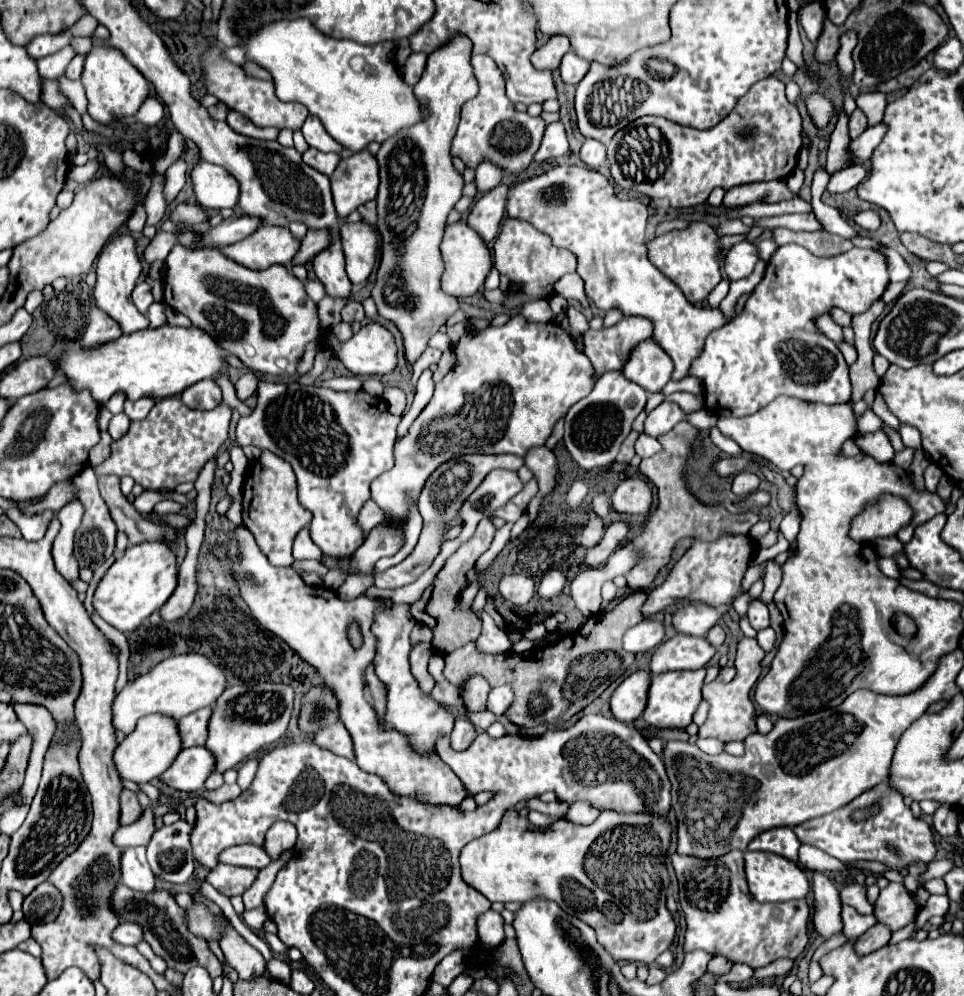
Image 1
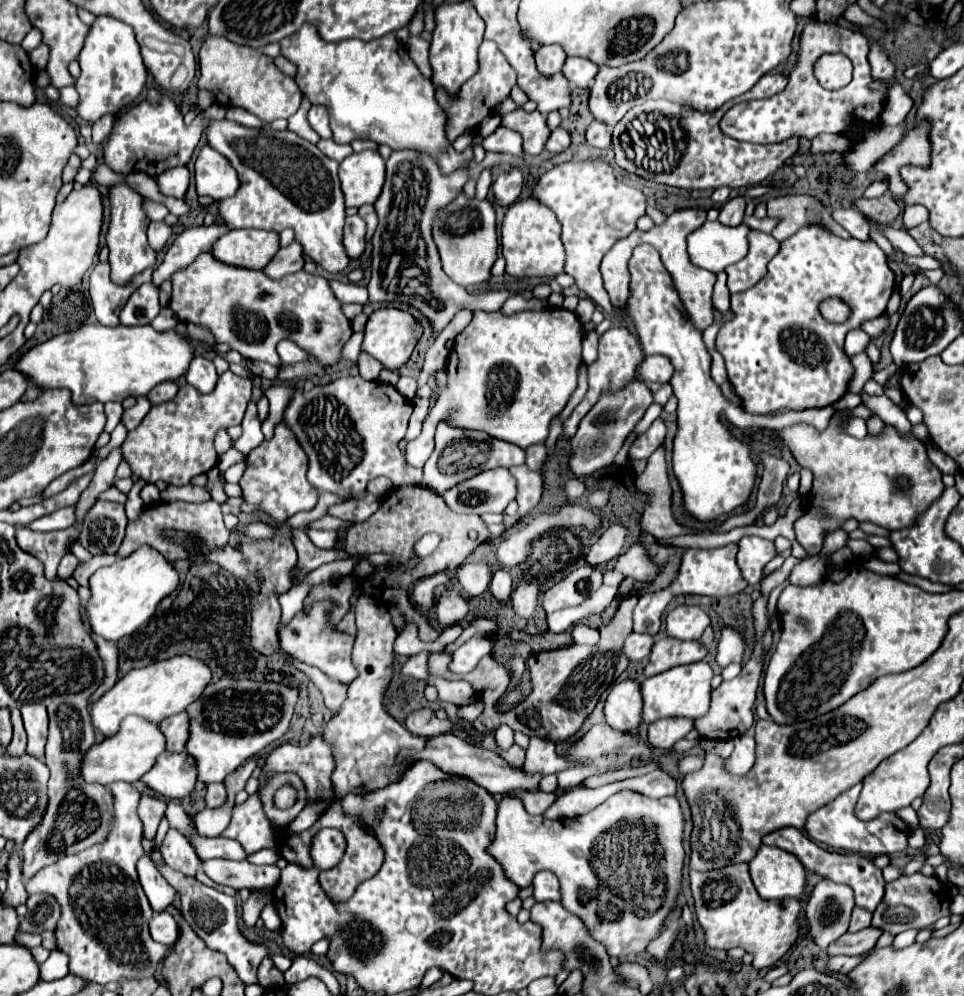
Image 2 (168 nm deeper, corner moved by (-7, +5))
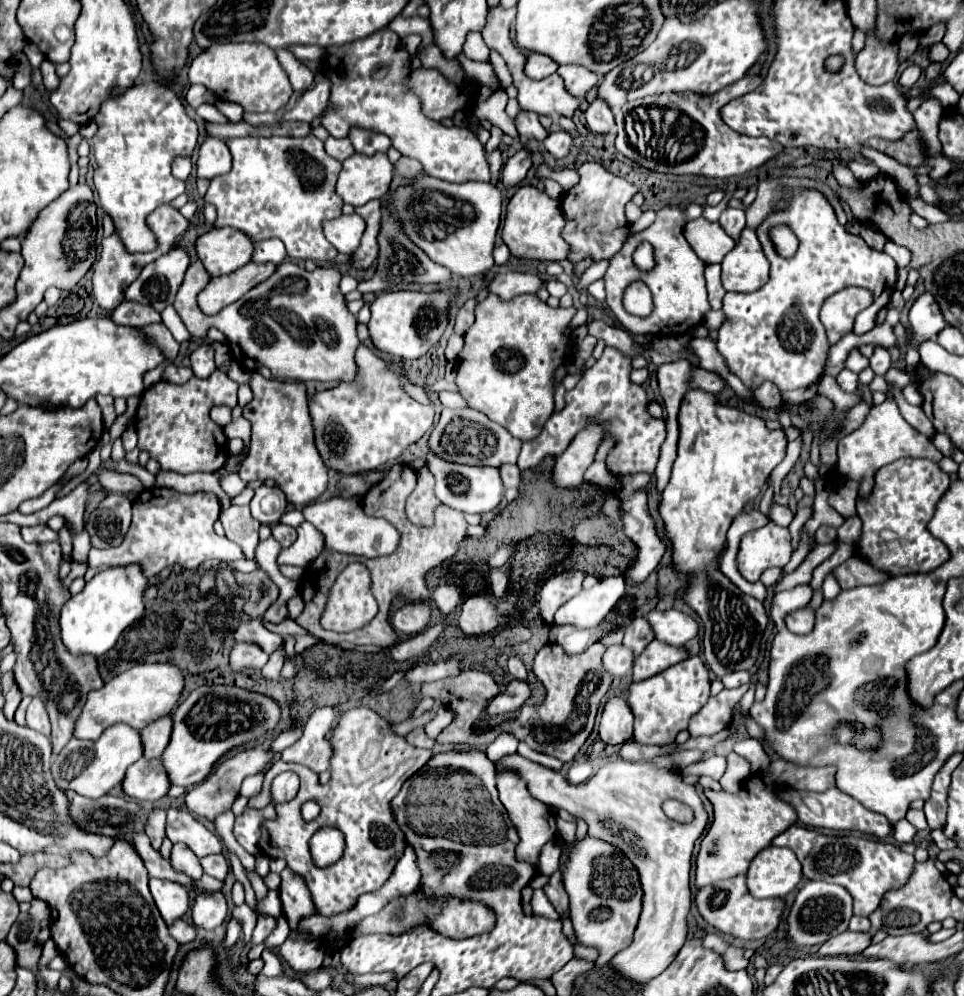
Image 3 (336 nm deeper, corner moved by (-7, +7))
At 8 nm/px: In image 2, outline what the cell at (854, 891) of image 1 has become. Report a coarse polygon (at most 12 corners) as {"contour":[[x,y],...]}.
{"contour":[[784,827],[764,845],[796,855],[808,871],[850,885],[856,905],[874,911],[882,871],[862,855],[830,853],[804,831]]}

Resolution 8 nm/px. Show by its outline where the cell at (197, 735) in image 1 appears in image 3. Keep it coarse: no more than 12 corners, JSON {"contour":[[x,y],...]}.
{"contour":[[170,717],[142,729],[144,757],[160,757],[170,741]]}

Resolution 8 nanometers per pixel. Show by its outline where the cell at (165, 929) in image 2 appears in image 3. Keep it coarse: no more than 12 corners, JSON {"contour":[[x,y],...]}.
{"contour":[[184,919],[170,925],[170,935],[178,943],[196,939],[196,927]]}

